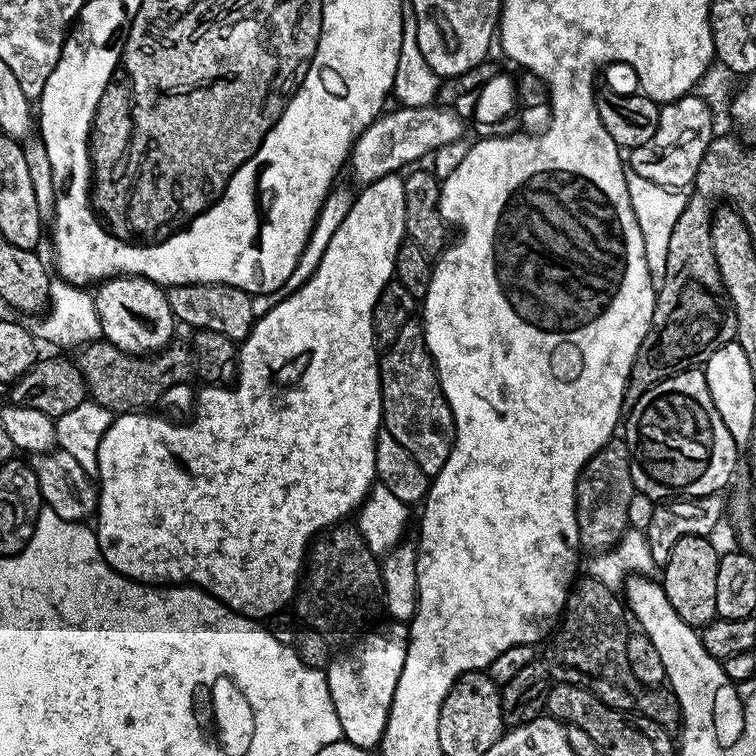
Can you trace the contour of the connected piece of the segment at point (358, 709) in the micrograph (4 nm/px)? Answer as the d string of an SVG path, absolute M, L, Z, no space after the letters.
M404 622L387 623L365 631L355 642L337 651L326 669L330 698L334 702L334 710L338 710L343 739L369 750L375 749L384 737L390 706L394 702L394 690L398 686L408 649L409 625Z

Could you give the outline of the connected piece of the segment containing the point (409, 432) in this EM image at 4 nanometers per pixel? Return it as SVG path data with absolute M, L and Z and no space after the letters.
M409 322L402 326L402 330L398 330L398 338L387 345L385 352L388 353L379 357L383 431L394 434L394 438L414 454L414 462L422 466L424 473L434 477L442 466L446 466L446 458L450 458L452 442L456 438L456 423L440 389L436 364L426 346L423 323Z

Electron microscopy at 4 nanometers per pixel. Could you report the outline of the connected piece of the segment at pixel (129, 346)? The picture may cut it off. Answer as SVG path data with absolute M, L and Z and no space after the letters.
M113 276L95 289L96 309L102 322L102 337L109 340L118 350L133 354L156 354L173 343L172 331L178 328L178 321L170 310L167 291L152 280L140 276Z

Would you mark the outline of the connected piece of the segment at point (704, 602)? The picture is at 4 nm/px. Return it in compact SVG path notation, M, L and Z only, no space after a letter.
M687 536L681 538L670 550L670 558L662 566L664 580L662 587L666 598L670 598L670 606L674 606L674 614L682 618L689 627L700 630L709 624L716 615L718 602L718 562L721 553L716 552L713 541L707 536Z

